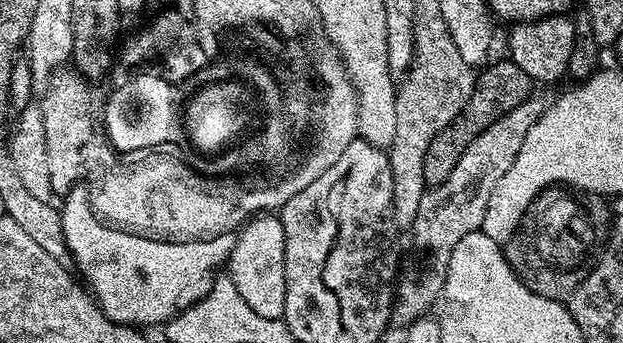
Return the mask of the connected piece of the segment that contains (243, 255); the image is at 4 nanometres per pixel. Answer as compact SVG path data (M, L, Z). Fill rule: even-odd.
M259 213L242 224L236 234L236 245L228 260L228 277L240 289L240 297L252 305L260 317L282 319L286 296L286 258L284 257L284 225L274 213Z

